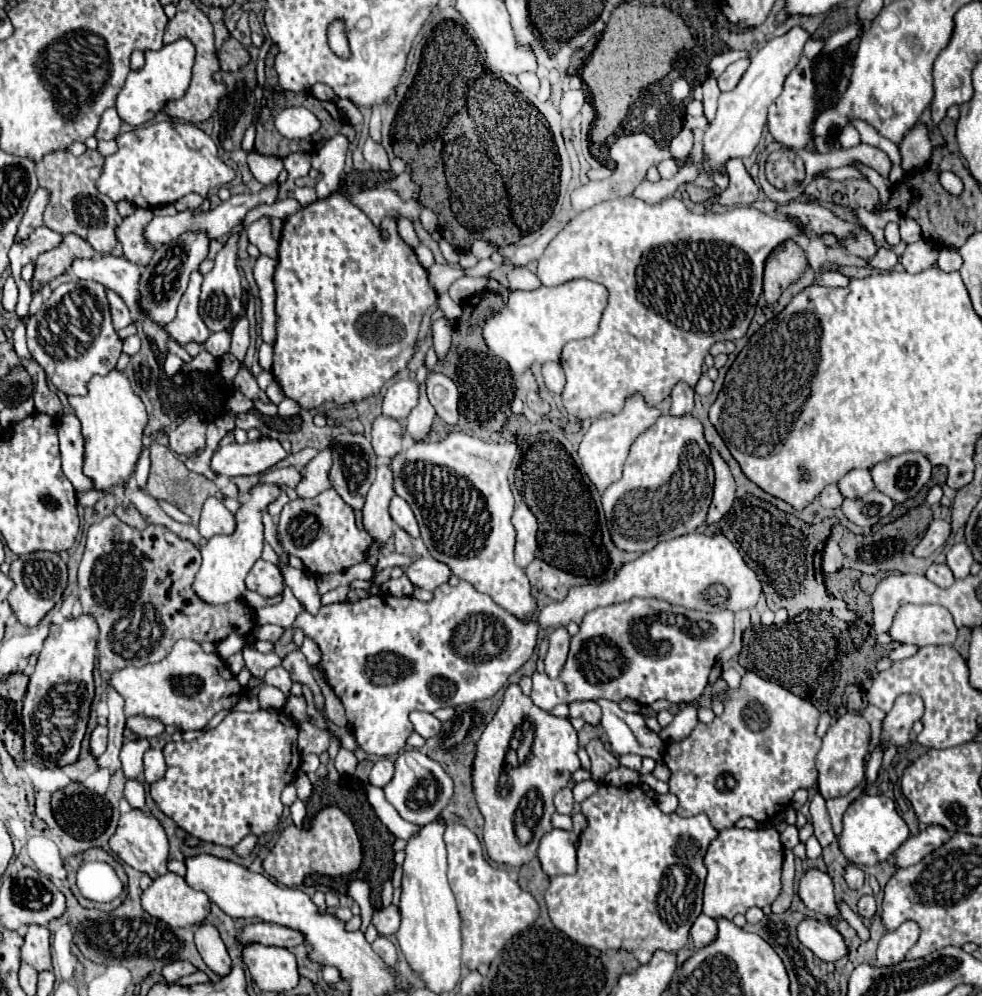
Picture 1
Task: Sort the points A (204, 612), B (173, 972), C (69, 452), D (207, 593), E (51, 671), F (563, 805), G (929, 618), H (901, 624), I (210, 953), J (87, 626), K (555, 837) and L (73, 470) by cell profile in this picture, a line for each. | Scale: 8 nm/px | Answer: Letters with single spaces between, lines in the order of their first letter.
A
B
C L
D
E J
F
G H
I
K

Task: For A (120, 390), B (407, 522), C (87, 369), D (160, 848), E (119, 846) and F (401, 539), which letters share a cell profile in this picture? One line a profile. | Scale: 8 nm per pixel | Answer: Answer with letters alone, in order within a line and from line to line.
A
B
C
D E
F

